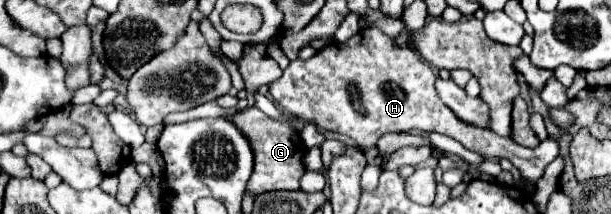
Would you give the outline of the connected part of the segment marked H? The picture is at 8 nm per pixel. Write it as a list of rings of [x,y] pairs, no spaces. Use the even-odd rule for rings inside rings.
[[[369,26],[359,30],[349,42],[329,44],[311,60],[295,60],[283,70],[283,76],[269,82],[269,94],[289,114],[313,120],[319,128],[335,130],[353,138],[359,148],[371,148],[385,132],[401,132],[419,128],[455,138],[467,150],[485,158],[507,158],[521,170],[521,176],[535,184],[545,166],[557,158],[559,146],[555,140],[545,140],[537,148],[525,148],[511,138],[497,136],[489,128],[475,128],[459,120],[437,96],[435,74],[417,52],[401,48],[381,28]]]

